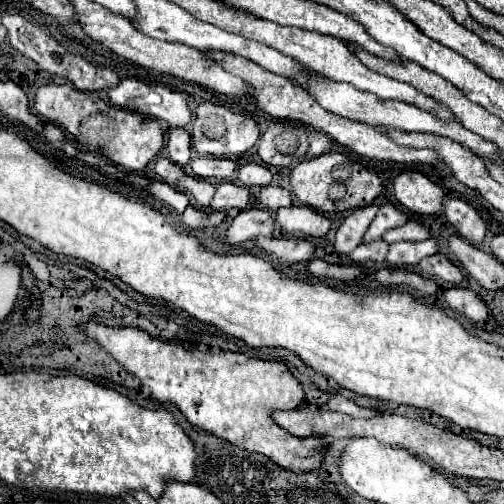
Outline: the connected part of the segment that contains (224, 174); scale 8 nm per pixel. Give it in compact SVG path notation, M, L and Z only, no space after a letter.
M195 158L191 162L191 170L197 178L205 180L229 180L237 166L233 160L227 158Z

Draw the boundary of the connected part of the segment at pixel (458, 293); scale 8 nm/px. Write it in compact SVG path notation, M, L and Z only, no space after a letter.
M449 288L445 290L445 302L451 310L465 314L473 322L487 320L487 306L479 294L469 288Z

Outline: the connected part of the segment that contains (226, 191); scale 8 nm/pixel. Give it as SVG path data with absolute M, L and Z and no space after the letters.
M223 182L217 186L217 192L211 200L213 210L229 210L229 208L239 208L243 210L249 202L249 188L239 186L233 182Z

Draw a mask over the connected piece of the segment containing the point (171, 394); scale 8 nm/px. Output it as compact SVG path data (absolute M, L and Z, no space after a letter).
M85 324L83 330L91 338L95 338L127 372L137 376L143 382L143 386L151 390L151 398L159 402L173 402L193 426L199 426L201 430L217 438L223 438L243 450L263 454L275 464L279 464L281 468L297 472L297 474L315 472L321 468L323 458L325 458L323 452L327 450L323 436L315 434L309 438L295 438L293 434L283 430L271 416L273 410L295 410L305 400L303 386L283 362L249 358L245 354L229 352L229 350L203 352L197 348L185 348L179 342L165 342L165 340L153 338L145 330L139 330L139 328L109 328L101 324Z

